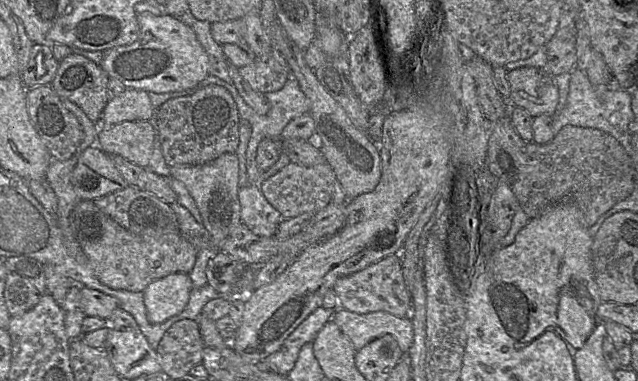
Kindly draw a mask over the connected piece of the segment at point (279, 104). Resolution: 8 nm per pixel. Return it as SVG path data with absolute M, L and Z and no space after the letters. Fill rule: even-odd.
M291 71L289 72L289 76L286 83L280 90L274 92L267 92L264 94L269 102L269 111L265 115L259 115L251 107L249 107L244 101L244 99L241 97L241 95L238 93L237 89L232 84L226 84L226 89L229 91L229 93L235 100L240 119L248 121L251 125L252 132L246 150L246 168L250 183L259 185L262 180L272 176L280 169L292 162L290 162L286 152L281 152L278 160L274 163L274 165L272 165L266 172L261 173L258 170L256 164L256 152L258 145L264 138L279 138L284 127L293 118L303 113L310 112L310 102L301 90L296 78L293 76Z

